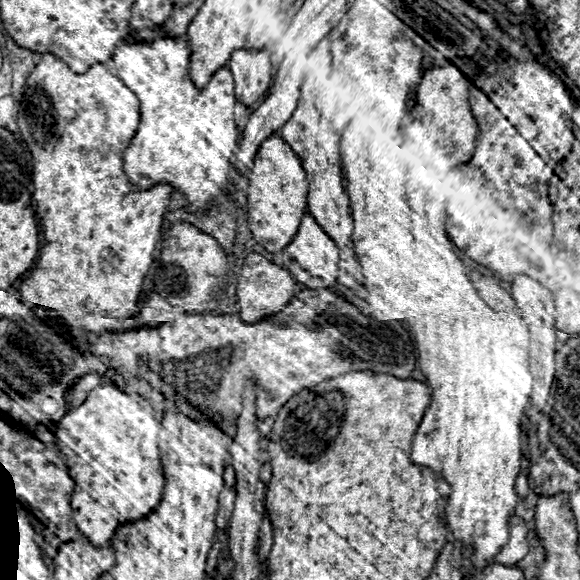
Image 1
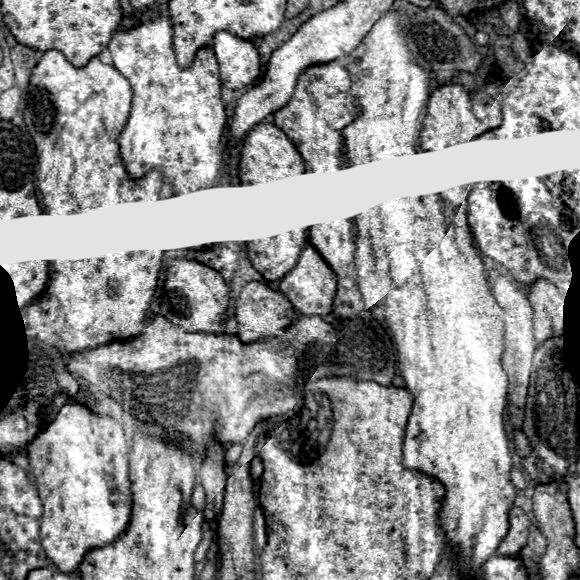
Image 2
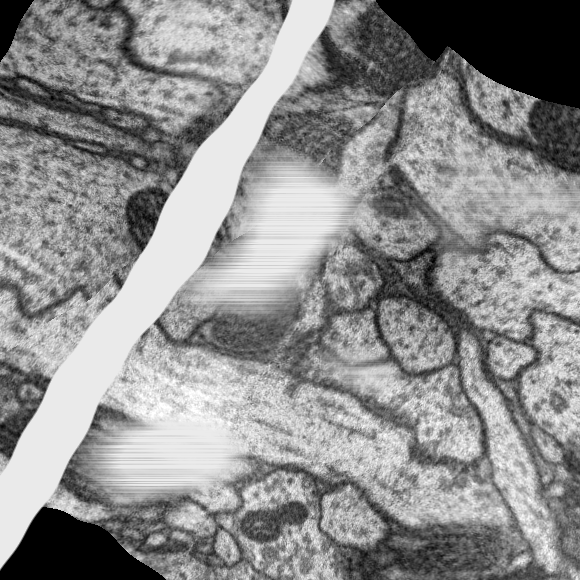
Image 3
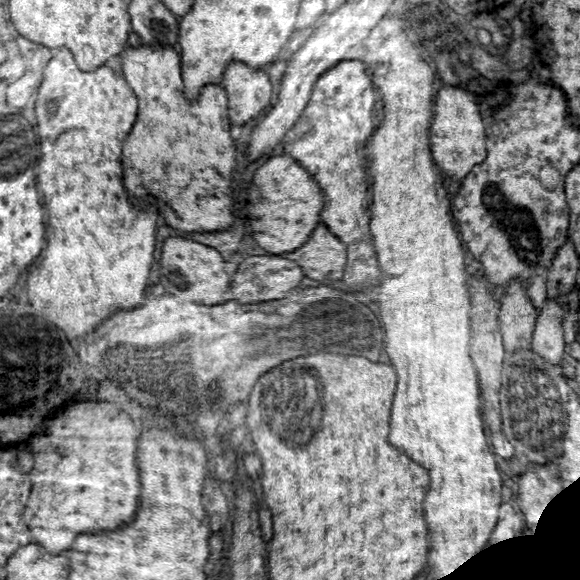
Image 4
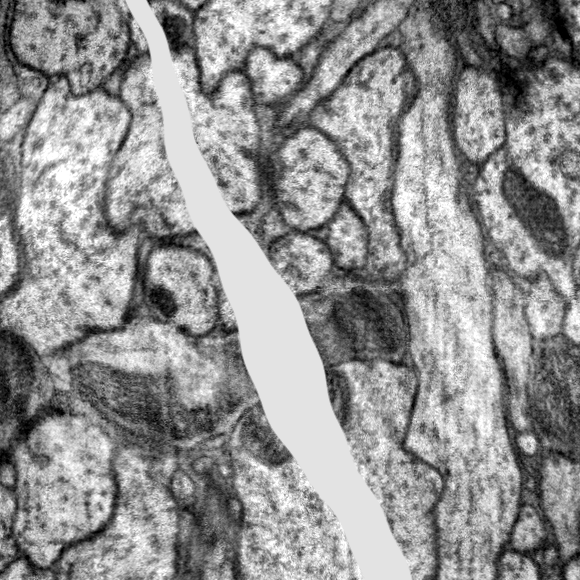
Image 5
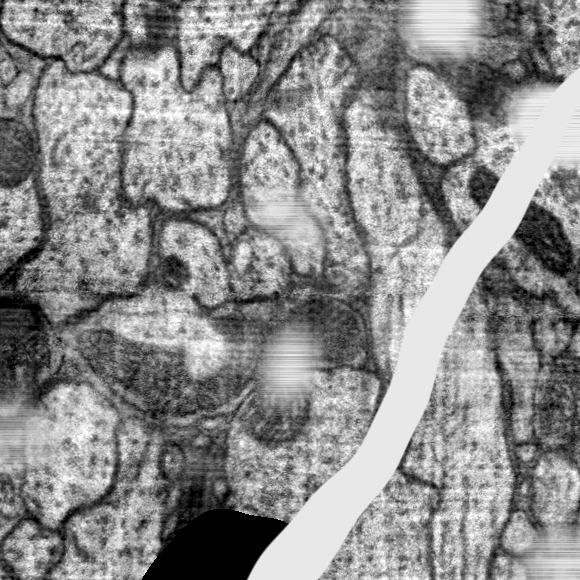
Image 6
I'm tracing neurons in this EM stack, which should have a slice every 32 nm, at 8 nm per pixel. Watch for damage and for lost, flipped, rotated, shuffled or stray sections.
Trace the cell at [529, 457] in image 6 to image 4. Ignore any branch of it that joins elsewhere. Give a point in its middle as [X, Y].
[504, 449]

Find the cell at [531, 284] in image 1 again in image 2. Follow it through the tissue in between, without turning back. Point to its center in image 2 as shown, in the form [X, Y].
[550, 307]

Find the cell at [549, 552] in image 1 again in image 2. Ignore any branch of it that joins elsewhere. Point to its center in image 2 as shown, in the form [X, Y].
[562, 561]

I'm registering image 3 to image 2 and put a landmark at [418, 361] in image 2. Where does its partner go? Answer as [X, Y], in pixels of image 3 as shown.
[204, 366]

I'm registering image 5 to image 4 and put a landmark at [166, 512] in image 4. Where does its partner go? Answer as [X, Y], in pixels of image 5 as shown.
[139, 502]

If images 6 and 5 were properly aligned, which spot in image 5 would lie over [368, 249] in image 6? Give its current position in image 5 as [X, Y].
[406, 245]

